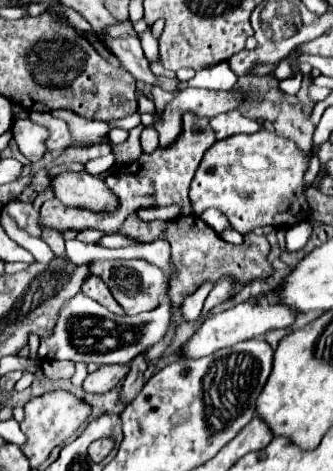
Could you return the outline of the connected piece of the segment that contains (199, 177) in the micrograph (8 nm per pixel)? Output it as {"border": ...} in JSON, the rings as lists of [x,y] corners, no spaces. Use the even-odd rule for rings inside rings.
{"border":[[[260,129],[252,135],[232,135],[216,141],[204,153],[190,185],[190,201],[196,215],[208,207],[218,209],[242,235],[264,225],[288,229],[308,219],[302,179],[306,169],[308,157],[292,141],[276,133]]]}

